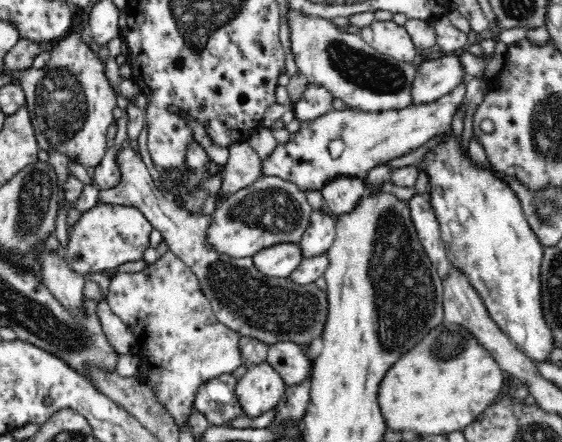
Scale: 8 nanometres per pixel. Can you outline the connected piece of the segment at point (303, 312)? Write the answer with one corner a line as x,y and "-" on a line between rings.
121,145
116,155
116,161
121,173
120,183
113,189
101,191
98,199
103,203
135,207
145,215
145,218
149,220
153,228
160,231
168,245
168,249
179,259
182,259
195,273
203,293
209,298
217,319
223,325
235,332
239,332
240,336
251,337
268,345
273,345
280,341
292,341
301,345
309,343
315,337
322,335
328,316
328,298
325,298
325,292
319,290
313,283
307,286
297,285
292,283
289,278
268,277
255,268
254,262
250,257
235,259
207,248
204,244
205,231
207,231
207,227
211,223
211,216
198,217
195,214
184,213
165,192
159,191
153,184
153,179
136,149

